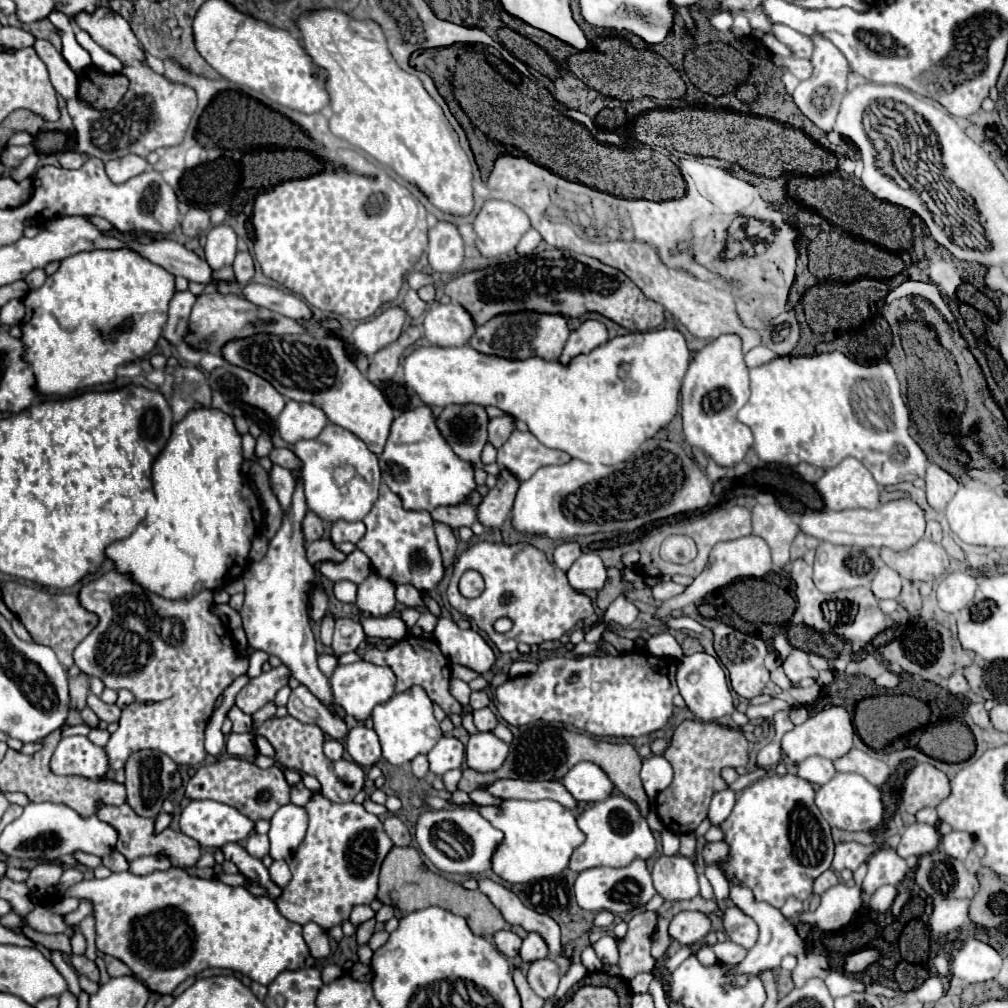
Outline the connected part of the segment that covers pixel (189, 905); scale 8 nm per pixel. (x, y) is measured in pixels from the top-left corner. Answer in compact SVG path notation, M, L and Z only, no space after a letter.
M181 868L155 870L147 876L119 872L103 880L81 880L67 892L69 896L91 902L97 950L125 962L147 982L151 992L171 994L183 980L207 968L235 970L267 986L279 972L303 968L309 956L309 948L301 936L301 926L289 922L279 912L275 900L269 896L255 896L245 886L227 886L219 880L191 878Z

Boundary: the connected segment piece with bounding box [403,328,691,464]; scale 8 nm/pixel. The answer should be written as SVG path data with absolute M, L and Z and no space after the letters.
M661 328L651 332L635 332L609 340L607 344L595 348L591 354L577 356L569 366L559 362L539 360L499 360L497 356L483 356L473 348L439 348L421 346L415 348L403 360L403 380L411 386L423 404L441 406L447 404L483 404L497 406L517 420L523 420L529 430L547 448L557 448L567 452L571 458L583 462L619 464L627 460L645 440L653 438L661 428L665 428L677 414L679 388L687 372L691 352L679 330Z

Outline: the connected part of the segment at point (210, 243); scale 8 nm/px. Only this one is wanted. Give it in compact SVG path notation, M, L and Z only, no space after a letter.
M221 224L213 226L207 232L205 260L211 266L211 270L221 270L225 266L231 266L235 252L237 252L237 234L233 232L233 228Z

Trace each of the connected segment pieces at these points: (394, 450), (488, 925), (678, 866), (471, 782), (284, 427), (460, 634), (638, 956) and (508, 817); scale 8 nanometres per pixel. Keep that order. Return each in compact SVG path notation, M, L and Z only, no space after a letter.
M427 406L403 412L391 426L391 436L385 444L385 452L379 456L381 478L395 492L405 510L433 512L437 506L457 506L465 502L477 488L473 478L473 464L463 462L447 448L443 436L435 428L435 416Z
M393 846L391 848L391 852L387 854L387 858L381 866L379 892L387 894L393 900L393 906L397 906L405 914L421 910L421 908L429 908L429 906L439 906L439 908L445 908L457 916L463 916L467 920L471 932L477 936L493 936L499 930L511 930L521 938L527 936L527 932L523 928L507 924L507 920L503 920L501 912L491 904L491 900L483 892L467 890L467 888L453 884L453 882L445 880L443 876L427 870L425 864L421 862L419 852L411 846L407 846L407 848L395 848Z
M661 856L651 874L655 890L663 900L691 900L699 894L697 872L685 856Z
M531 724L531 726L521 726L521 728L511 728L515 738L509 746L509 756L503 762L503 766L495 772L475 772L471 768L463 770L463 778L459 782L459 790L471 792L475 788L483 788L487 784L493 784L495 780L501 778L521 778L521 780L561 780L571 766L587 760L593 762L597 766L603 768L603 772L611 778L611 782L627 796L631 798L641 814L647 818L649 814L649 800L647 794L643 790L641 778L639 778L639 770L641 770L641 758L635 752L635 748L625 742L625 744L611 744L611 742L603 742L603 740L595 740L589 734L579 734L579 732L569 732L563 726L555 726L555 724Z
M289 400L275 420L281 438L287 444L295 444L305 438L315 438L327 426L327 416L323 410L315 408L313 404L301 404Z
M423 594L423 600L427 610L439 618L433 634L435 640L439 640L441 652L453 664L461 664L479 674L487 672L495 664L495 654L491 646L483 640L483 636L475 630L461 630L451 618L439 614L437 602L433 598L427 598L427 594Z
M639 912L629 922L629 932L623 940L619 940L619 968L633 978L639 972L655 972L655 958L651 956L651 938L657 926L655 912Z
M503 800L501 806L479 806L475 810L505 834L499 852L493 856L493 872L509 884L559 874L567 868L573 850L585 842L585 834L579 830L575 814L555 800Z

